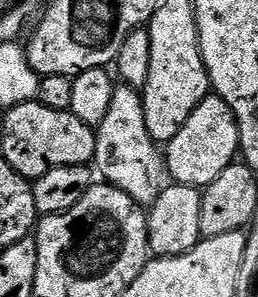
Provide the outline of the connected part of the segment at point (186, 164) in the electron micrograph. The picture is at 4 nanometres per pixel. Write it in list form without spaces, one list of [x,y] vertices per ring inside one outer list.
[[[205,98],[187,116],[187,124],[175,132],[175,136],[164,147],[163,157],[168,177],[178,186],[204,188],[223,172],[223,168],[233,165],[239,154],[241,137],[237,127],[235,112],[221,98]]]

